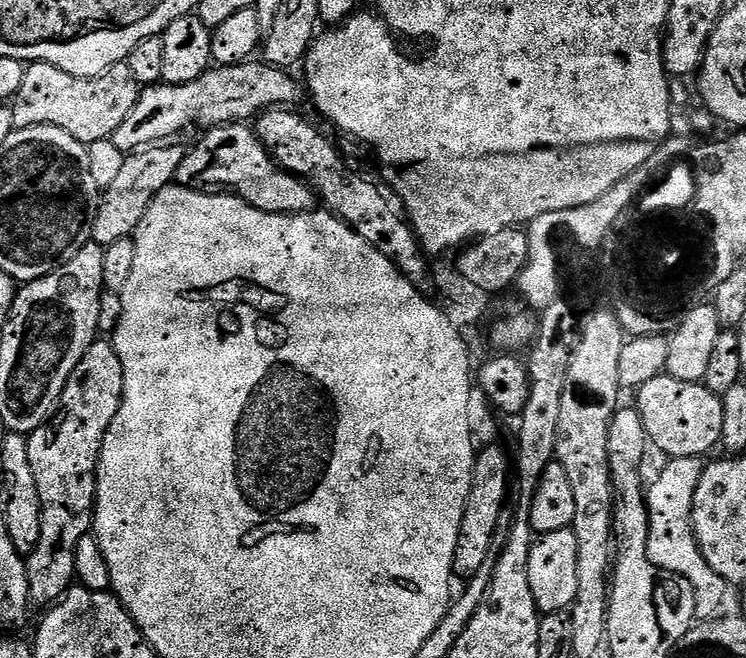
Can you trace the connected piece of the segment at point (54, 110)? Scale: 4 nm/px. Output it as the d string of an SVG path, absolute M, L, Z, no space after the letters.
M32 62L25 67L22 86L18 86L18 94L12 97L10 107L14 110L16 129L42 126L43 124L58 126L62 130L66 130L66 134L78 138L78 142L90 145L99 140L111 138L118 130L118 126L122 126L122 122L126 122L126 118L130 118L130 110L134 110L141 91L142 86L138 82L138 78L134 78L127 62L114 65L102 76L75 76L66 74L66 70L53 64Z

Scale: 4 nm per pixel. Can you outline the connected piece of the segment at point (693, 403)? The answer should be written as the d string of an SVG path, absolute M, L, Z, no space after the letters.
M665 374L650 378L650 382L642 385L635 396L634 407L640 413L651 447L665 452L665 457L704 458L712 447L721 443L723 402L703 382Z

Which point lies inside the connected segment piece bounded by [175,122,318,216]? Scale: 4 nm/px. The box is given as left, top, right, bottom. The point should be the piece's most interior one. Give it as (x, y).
(231, 158)

